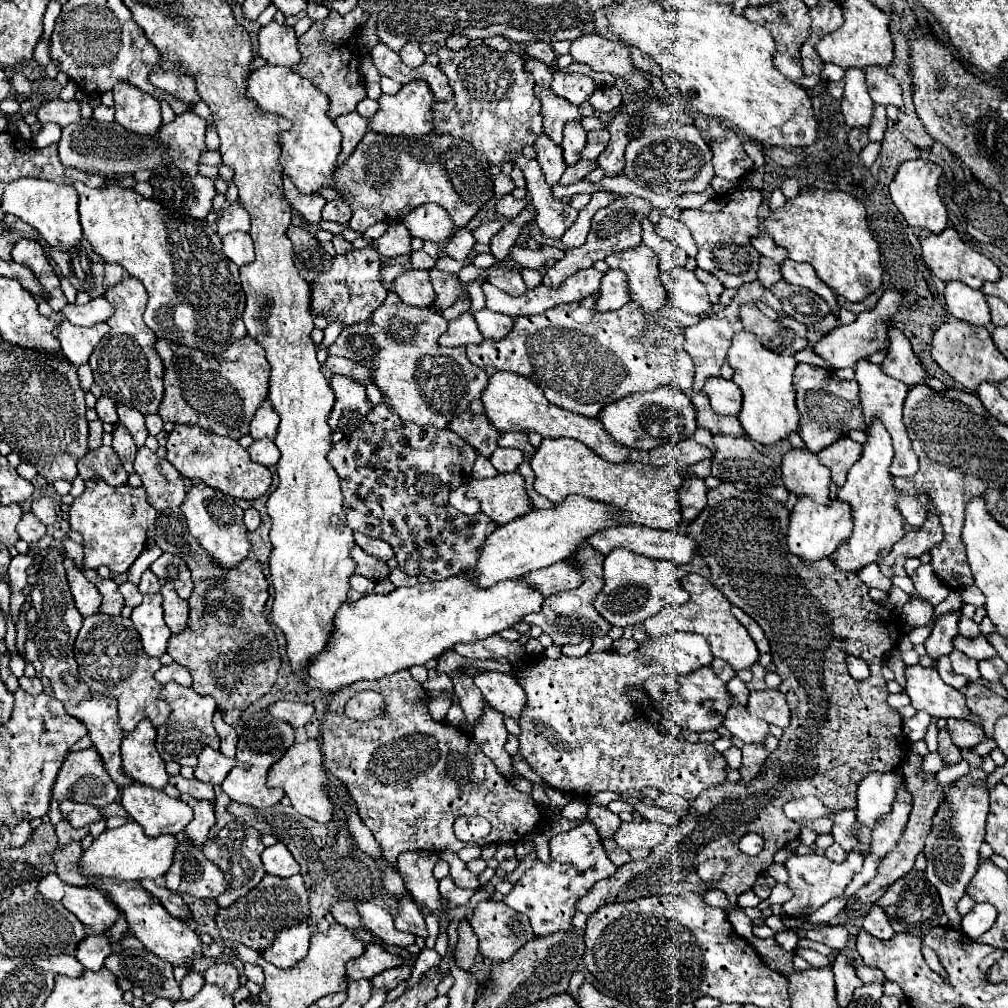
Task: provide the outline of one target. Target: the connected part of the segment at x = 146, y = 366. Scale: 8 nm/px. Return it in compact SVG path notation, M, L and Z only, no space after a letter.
M127 278L117 286L105 292L107 302L113 304L115 314L107 320L111 332L101 338L97 348L91 354L89 366L93 370L93 380L101 386L103 394L109 396L115 404L125 404L139 410L143 416L157 414L163 400L163 374L165 366L155 350L157 336L143 322L143 312L147 306L145 286L137 278Z

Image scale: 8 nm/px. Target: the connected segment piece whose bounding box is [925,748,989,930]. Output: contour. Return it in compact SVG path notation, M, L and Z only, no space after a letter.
M965 748L961 756L963 760L967 760L969 772L947 788L945 792L947 800L939 804L933 816L931 832L925 838L925 858L927 858L925 876L941 896L945 914L949 918L949 926L957 930L961 930L961 916L955 904L965 894L965 888L979 866L979 848L985 836L985 820L989 812L989 790L985 786L987 772L981 768L983 758L975 754L971 748Z

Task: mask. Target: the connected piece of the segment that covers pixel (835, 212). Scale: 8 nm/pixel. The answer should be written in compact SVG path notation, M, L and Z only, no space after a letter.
M803 188L801 194L775 212L769 212L765 220L765 232L773 236L775 244L789 252L795 262L813 264L817 276L837 294L851 302L861 302L869 294L881 288L881 252L879 244L873 240L865 206L851 194L833 190L809 190Z

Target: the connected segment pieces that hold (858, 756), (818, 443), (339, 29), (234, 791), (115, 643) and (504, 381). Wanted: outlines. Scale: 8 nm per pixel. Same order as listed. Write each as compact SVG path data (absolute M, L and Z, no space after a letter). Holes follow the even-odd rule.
M723 482L707 492L707 506L703 508L701 516L697 516L695 522L687 526L687 534L695 538L701 556L707 560L713 586L717 586L733 606L741 608L763 628L771 644L773 664L777 668L777 674L781 676L779 692L787 698L787 704L791 708L789 728L785 728L777 750L767 756L757 778L739 784L727 782L709 788L707 792L701 792L701 796L697 796L689 804L689 812L679 820L677 826L669 828L665 840L659 846L655 846L645 860L631 860L619 866L611 878L597 882L591 888L591 892L587 892L577 902L579 912L591 916L593 912L597 912L597 908L611 902L629 902L641 896L681 892L705 894L709 888L723 890L729 898L729 904L737 908L737 896L753 888L759 874L763 874L773 864L773 854L799 836L799 824L789 820L783 812L785 802L803 796L817 796L831 812L851 810L857 808L857 784L869 772L895 772L905 762L903 758L909 754L911 744L909 740L905 740L905 734L901 730L901 716L897 714L897 710L887 706L889 692L882 674L882 667L887 658L885 652L895 648L901 636L899 616L887 610L885 606L873 602L869 598L869 588L861 580L857 580L855 574L847 574L835 568L831 558L805 564L803 560L793 556L785 544L787 524L789 512L779 500L773 500L759 492L739 492L737 488L733 488L733 484ZM845 652L863 658L869 664L871 676L867 680L855 680L847 672ZM747 832L757 832L765 838L761 854L747 856L739 850L737 842ZM709 858L725 858L727 874L719 882L711 882L707 886L699 884L699 876L695 874L695 870L701 862Z
M799 364L795 368L795 392L801 414L799 436L805 440L809 452L819 454L829 444L849 436L851 430L865 430L857 380L841 380L831 370L813 364Z
M361 6L351 10L347 16L341 16L337 12L331 12L325 20L313 22L311 28L299 38L299 52L301 62L293 66L291 70L299 76L307 78L311 84L315 84L323 94L327 94L331 108L327 116L335 120L341 114L349 114L355 110L357 102L365 98L365 82L359 74L359 30L367 22L367 12L363 12Z
M261 700L251 704L245 714L241 716L241 722L237 726L239 730L239 742L237 742L237 768L229 772L229 776L223 780L221 788L229 794L231 800L249 804L253 808L267 808L277 804L285 792L281 788L267 788L267 770L287 752L287 748L295 742L295 730L293 726L285 724L283 720L273 718L267 712L267 706L263 706Z
M105 614L87 616L75 642L75 660L83 682L87 682L93 692L117 698L123 732L131 732L145 718L151 720L155 728L169 718L171 708L159 698L161 684L153 678L153 674L161 668L161 662L159 658L143 654L139 634L133 630L129 618Z
M495 372L487 382L481 402L485 408L485 416L499 432L537 432L543 438L575 438L607 462L625 462L629 456L629 448L615 444L615 440L605 432L603 424L597 418L585 418L549 404L543 396L543 390L525 376L513 372Z

